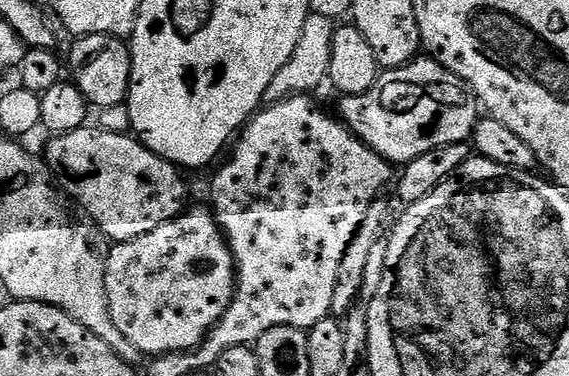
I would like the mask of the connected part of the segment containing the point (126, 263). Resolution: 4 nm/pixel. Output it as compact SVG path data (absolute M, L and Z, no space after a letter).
M186 209L175 220L159 224L155 232L147 232L130 242L118 242L112 247L105 263L105 291L113 329L122 334L137 350L148 356L179 354L194 350L205 340L213 325L225 315L233 303L235 267L233 254L216 218L208 209Z

